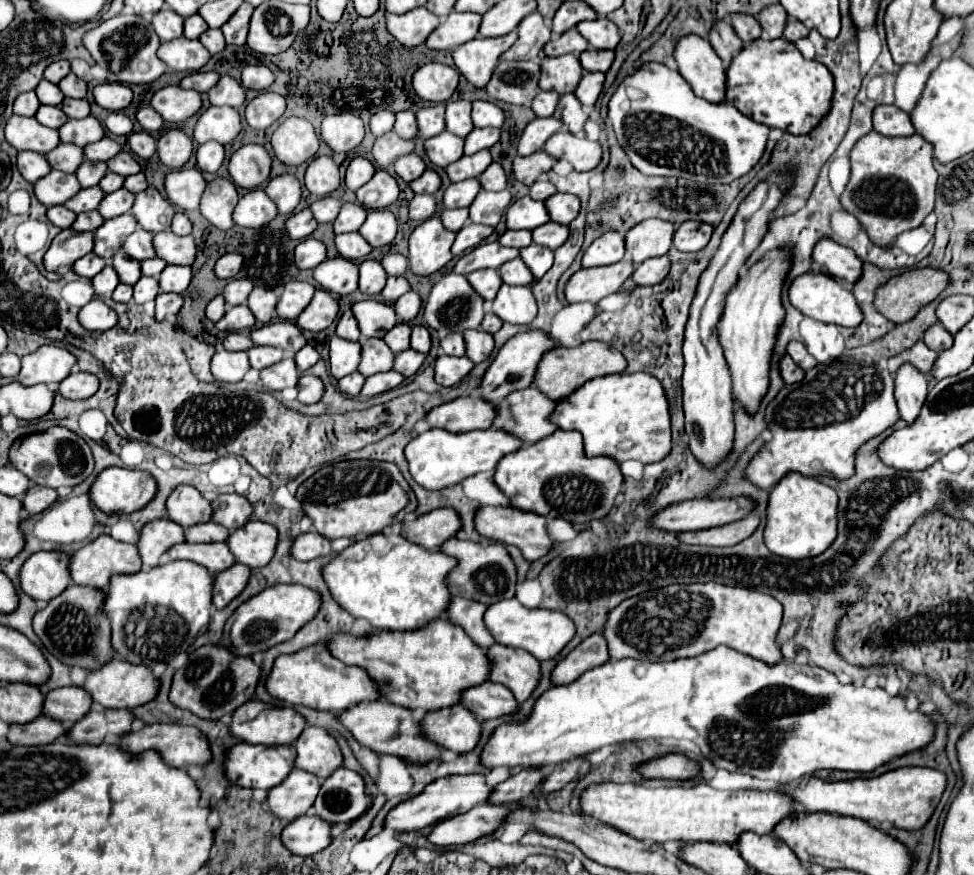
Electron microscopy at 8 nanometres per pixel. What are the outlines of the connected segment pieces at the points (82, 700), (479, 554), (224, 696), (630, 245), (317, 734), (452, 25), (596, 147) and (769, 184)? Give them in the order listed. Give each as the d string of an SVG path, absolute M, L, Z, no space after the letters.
M61 687L53 689L45 695L43 715L51 717L59 723L71 725L81 719L91 709L91 697L81 687Z
M451 537L441 545L441 553L447 553L457 559L457 565L447 573L445 579L453 597L467 597L483 605L491 605L501 599L511 599L515 595L515 565L503 545L479 545L473 541L461 541L457 537Z
M203 645L189 655L189 663L175 671L169 699L175 707L187 709L201 719L221 719L245 701L255 691L259 667L249 657L235 657L231 651L217 645Z
M647 219L625 233L625 251L633 265L641 265L645 259L661 257L671 249L675 225L663 219Z
M305 727L301 737L293 743L297 751L295 767L317 777L329 777L341 767L341 751L337 741L321 727Z
M449 13L449 17L427 37L429 49L455 49L457 45L477 37L481 23L479 13Z
M557 131L551 135L543 147L551 157L569 161L575 171L591 171L601 161L601 145L597 141L579 139L567 131Z
M765 177L739 205L731 225L721 237L721 245L711 259L709 267L701 273L697 293L691 303L689 321L685 327L685 373L683 373L683 411L685 411L685 433L689 437L689 447L693 455L707 467L719 463L733 445L733 395L731 395L731 371L723 357L723 347L719 345L717 323L723 313L723 297L731 291L731 285L739 279L741 267L747 263L749 255L761 245L767 225L771 223L771 213L775 205L783 201L783 193L791 189L791 177Z

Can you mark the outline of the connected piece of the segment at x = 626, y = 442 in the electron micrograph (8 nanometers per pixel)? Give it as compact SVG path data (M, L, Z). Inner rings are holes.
M619 373L619 375L605 375L587 381L571 397L565 397L557 401L555 411L549 417L551 423L555 423L559 429L575 429L583 435L583 445L587 457L611 457L617 463L623 463L627 459L641 461L643 465L661 461L669 449L671 449L671 429L669 429L669 409L667 399L663 393L661 383L651 377L649 373Z

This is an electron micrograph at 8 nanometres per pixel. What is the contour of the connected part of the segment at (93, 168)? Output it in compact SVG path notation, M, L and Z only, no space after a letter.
M87 159L75 171L81 187L97 185L105 173L107 173L107 163L103 163L103 161L87 161Z

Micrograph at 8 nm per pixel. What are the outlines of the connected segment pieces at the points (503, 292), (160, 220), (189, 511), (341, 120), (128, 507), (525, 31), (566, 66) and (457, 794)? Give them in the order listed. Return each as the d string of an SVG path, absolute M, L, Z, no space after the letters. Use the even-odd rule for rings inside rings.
M503 283L493 301L493 313L505 323L531 323L537 315L537 303L531 293L531 287L513 287Z
M151 185L143 193L135 195L135 203L131 209L131 215L137 219L137 223L153 235L169 227L173 213L175 211L171 203L165 201L165 197Z
M179 485L167 497L167 517L181 527L189 527L211 519L211 505L203 495L191 485Z
M351 113L327 115L321 123L321 137L335 153L347 153L355 149L363 139L363 121Z
M107 467L95 477L89 499L103 513L133 513L135 509L145 507L155 491L155 479L149 473Z
M537 11L529 13L521 25L517 27L517 41L511 49L507 49L507 53L503 53L501 61L511 61L511 59L527 59L527 57L537 57L539 51L543 49L543 45L549 41L551 35L551 27L545 21L545 17L541 17Z
M575 55L545 57L541 59L539 87L543 91L557 91L559 95L571 93L575 91L581 75L583 75L583 67Z
M475 773L475 775L451 775L451 777L435 779L419 795L415 795L411 799L399 803L397 807L393 807L387 813L387 817L383 821L383 827L395 829L395 831L401 831L401 833L419 831L423 827L435 825L435 823L439 823L443 819L453 817L453 815L467 813L467 809L475 807L477 803L485 803L489 799L489 793L491 793L491 789L485 785L485 775L481 775L481 773Z

